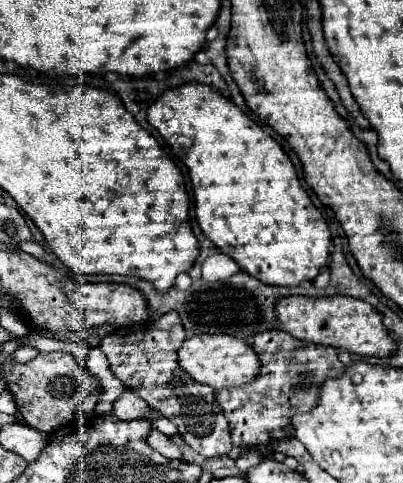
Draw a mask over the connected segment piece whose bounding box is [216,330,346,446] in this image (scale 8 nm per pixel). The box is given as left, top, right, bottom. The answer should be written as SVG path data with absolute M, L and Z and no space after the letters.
M282 330L256 334L254 350L262 362L258 378L242 388L216 392L216 400L230 422L234 446L274 444L282 438L290 438L290 428L286 428L290 426L290 418L312 410L316 402L320 402L320 386L346 370L334 348L298 342Z

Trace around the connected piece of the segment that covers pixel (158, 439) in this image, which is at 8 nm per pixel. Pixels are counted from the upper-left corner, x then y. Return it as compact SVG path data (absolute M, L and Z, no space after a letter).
M152 430L152 432L150 432L148 444L150 444L150 448L158 450L158 452L160 452L162 456L166 456L166 458L184 460L184 458L182 458L182 452L178 450L178 446L176 446L166 434L162 434L162 432L158 432L158 430Z

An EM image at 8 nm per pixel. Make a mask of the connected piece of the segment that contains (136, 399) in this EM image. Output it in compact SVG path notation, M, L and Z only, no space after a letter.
M132 392L120 394L112 406L112 414L120 420L136 420L136 418L148 420L146 412L148 412L148 404L138 394Z

